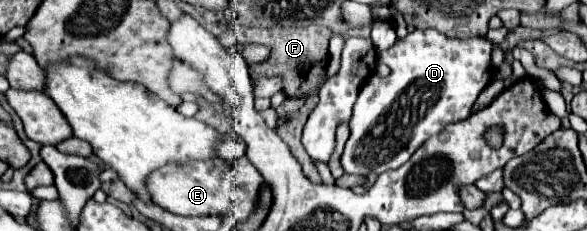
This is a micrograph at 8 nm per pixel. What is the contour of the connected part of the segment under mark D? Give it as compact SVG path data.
M433 28L415 30L403 40L397 40L389 50L379 52L379 62L387 64L391 74L385 78L371 76L361 88L353 106L353 116L349 122L351 136L341 156L343 170L349 174L383 174L387 170L399 168L427 138L439 134L447 124L467 120L477 96L493 82L491 42L485 36L447 38Z

